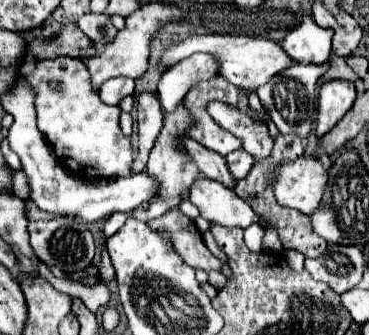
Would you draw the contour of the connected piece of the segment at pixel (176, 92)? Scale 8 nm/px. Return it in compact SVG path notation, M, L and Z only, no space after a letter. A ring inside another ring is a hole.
M195 53L179 61L179 65L171 65L159 79L159 99L163 109L173 111L193 85L217 75L219 69L215 69L215 57L207 57L207 53Z

